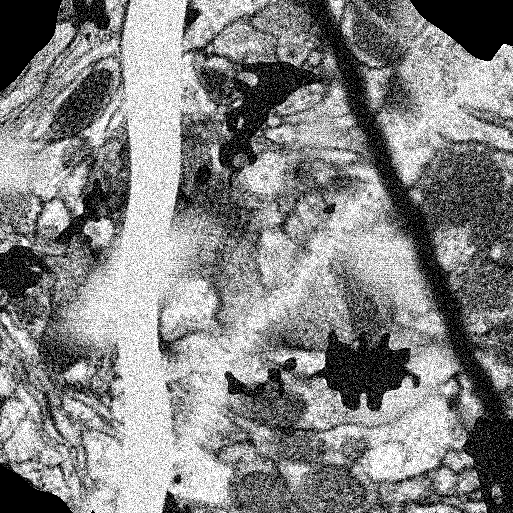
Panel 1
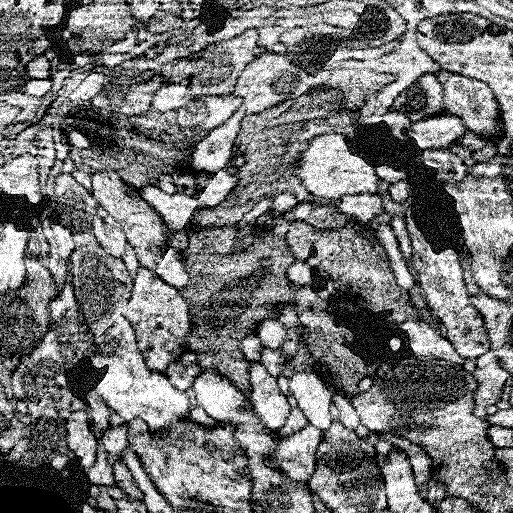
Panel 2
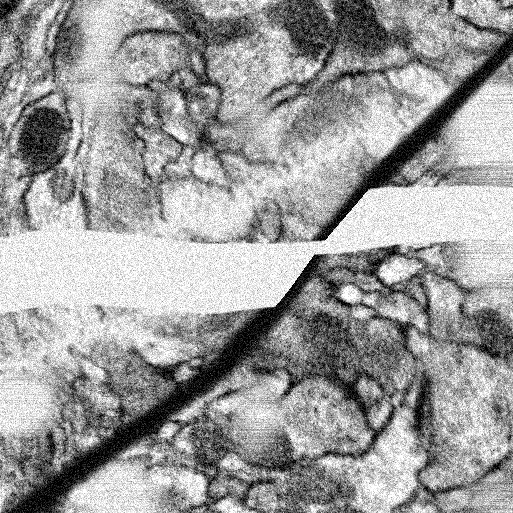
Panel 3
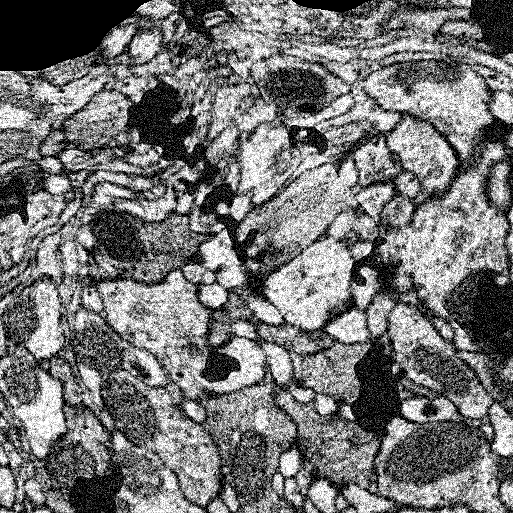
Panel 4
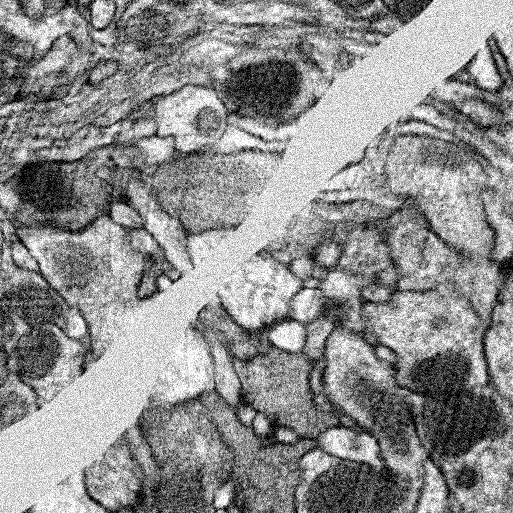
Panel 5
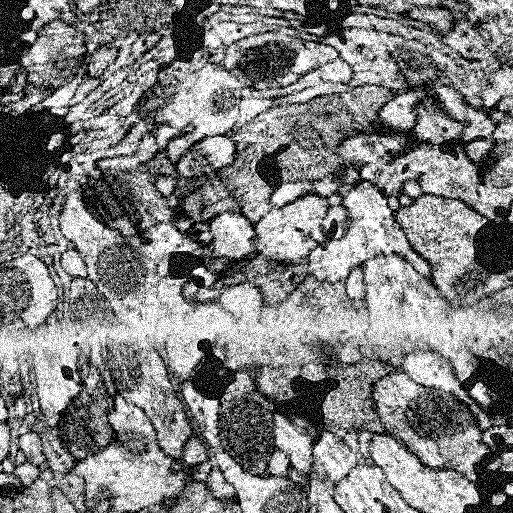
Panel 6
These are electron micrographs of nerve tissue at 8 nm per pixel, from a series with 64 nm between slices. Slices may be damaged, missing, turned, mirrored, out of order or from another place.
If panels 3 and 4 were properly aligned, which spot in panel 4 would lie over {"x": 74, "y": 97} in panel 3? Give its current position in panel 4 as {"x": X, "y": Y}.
{"x": 347, "y": 102}

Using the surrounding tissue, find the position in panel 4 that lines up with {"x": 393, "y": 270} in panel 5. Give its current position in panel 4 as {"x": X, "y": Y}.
{"x": 410, "y": 182}

